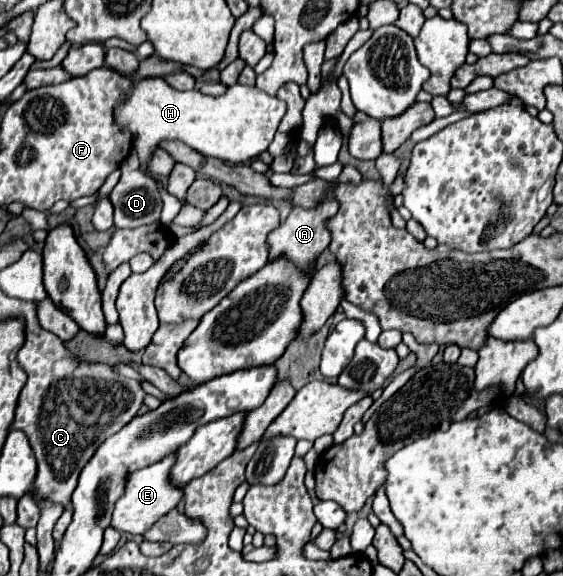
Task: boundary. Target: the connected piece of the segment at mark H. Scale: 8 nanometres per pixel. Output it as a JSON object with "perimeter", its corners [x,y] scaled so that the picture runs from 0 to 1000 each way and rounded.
{"perimeter":[[[256,135],[238,146],[227,174],[210,184],[206,212],[234,229],[252,295],[259,295],[266,267],[288,243],[323,243],[348,264],[409,285],[451,278],[480,253],[504,194],[508,181],[497,170],[451,149],[416,146],[391,167],[366,167],[352,156],[309,156],[291,135]]]}

